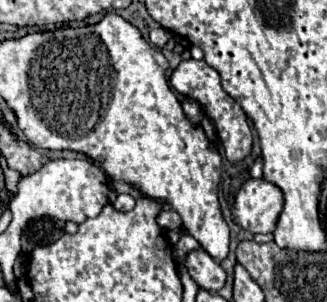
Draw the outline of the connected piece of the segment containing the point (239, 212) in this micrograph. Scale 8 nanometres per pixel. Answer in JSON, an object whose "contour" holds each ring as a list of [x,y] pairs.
{"contour":[[[248,178],[236,196],[232,216],[240,228],[252,234],[270,234],[276,228],[282,204],[282,192],[274,184],[268,184],[262,178]]]}

